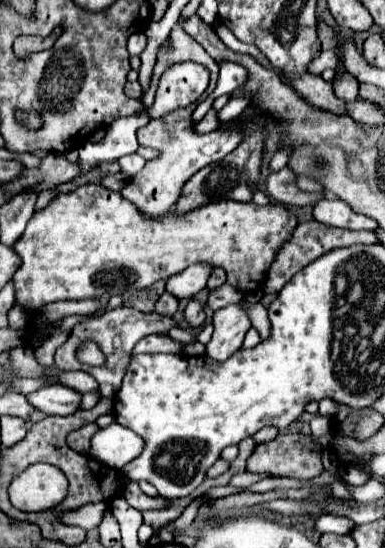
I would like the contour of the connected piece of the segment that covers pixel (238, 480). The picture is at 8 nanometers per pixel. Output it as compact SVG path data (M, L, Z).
M246 471L246 472L234 475L231 478L229 485L237 487L237 488L248 488L251 485L255 484L256 482L266 477L271 477L271 475L255 474L255 473L250 473Z

